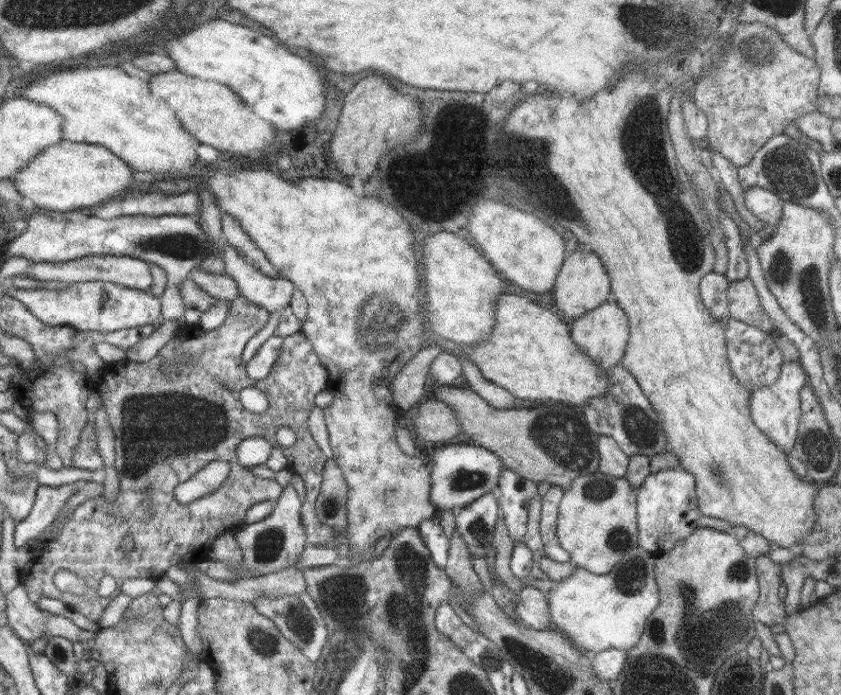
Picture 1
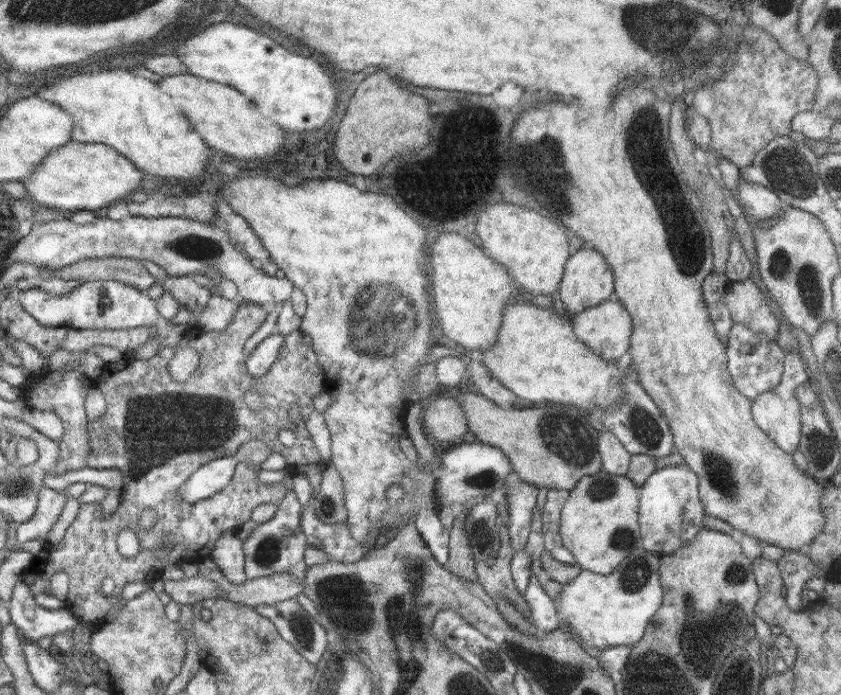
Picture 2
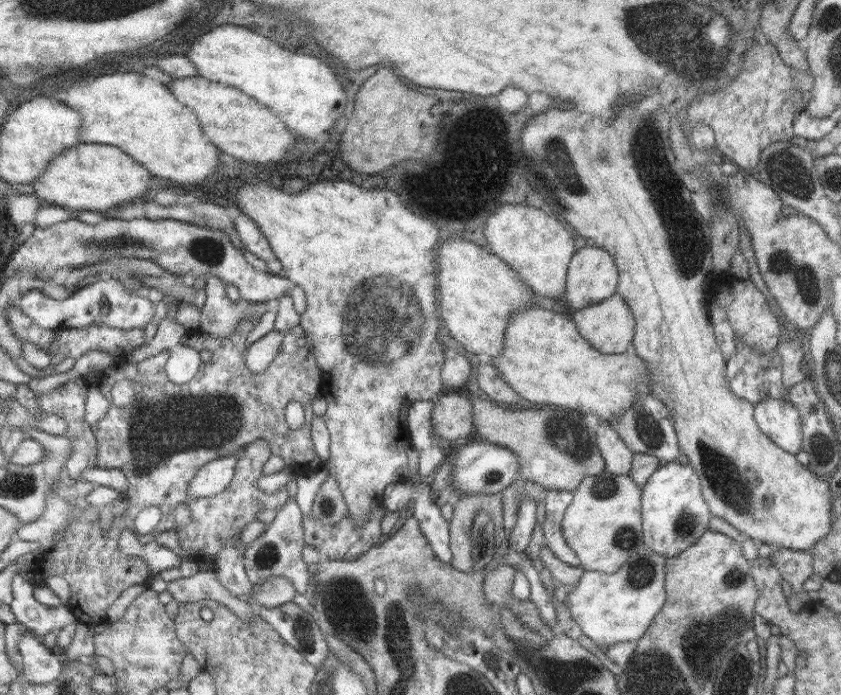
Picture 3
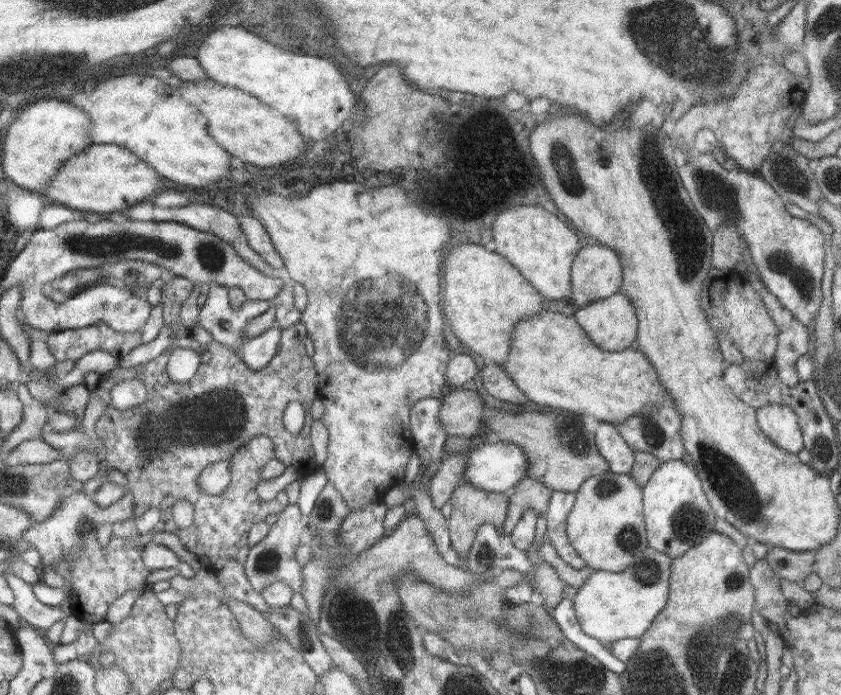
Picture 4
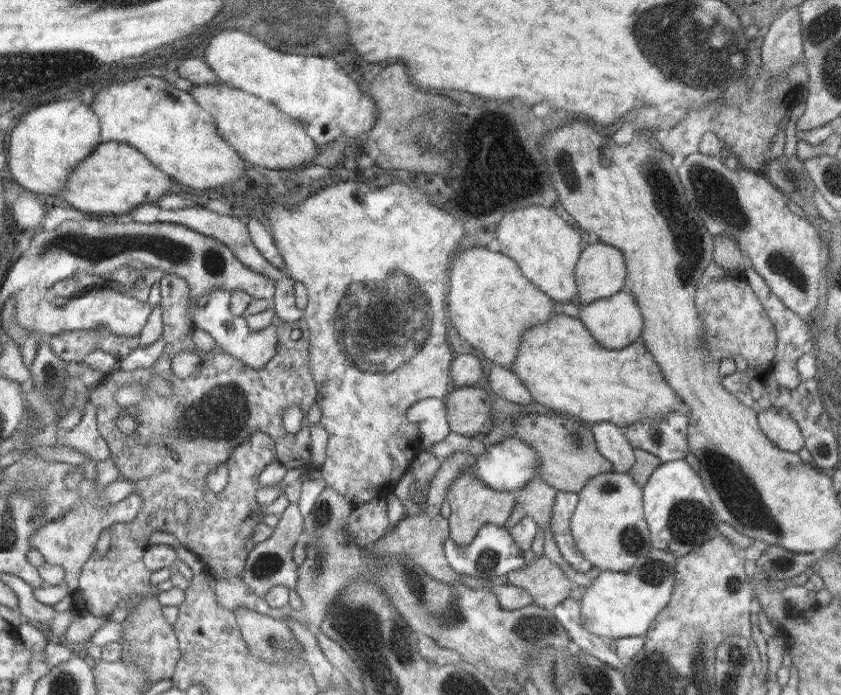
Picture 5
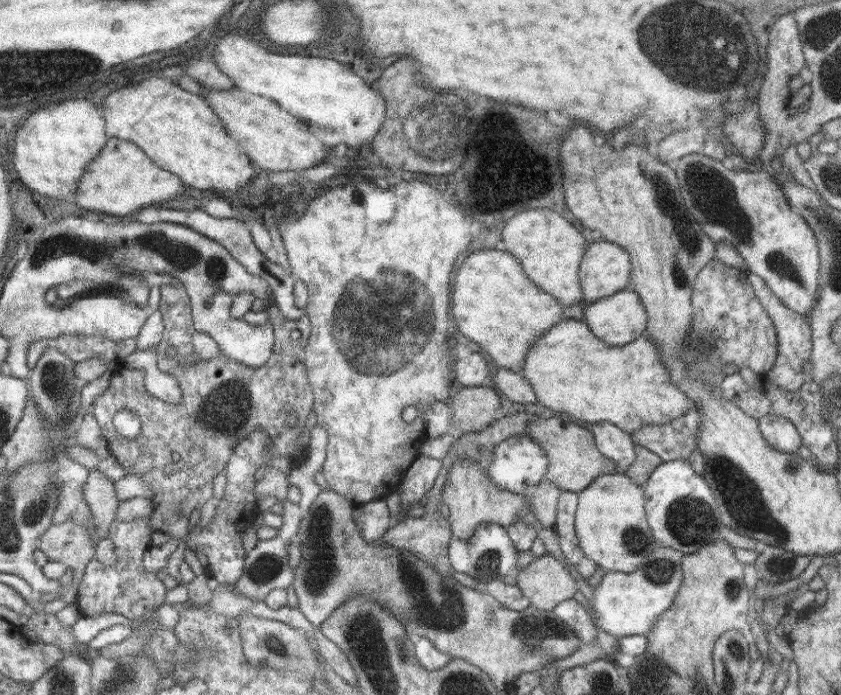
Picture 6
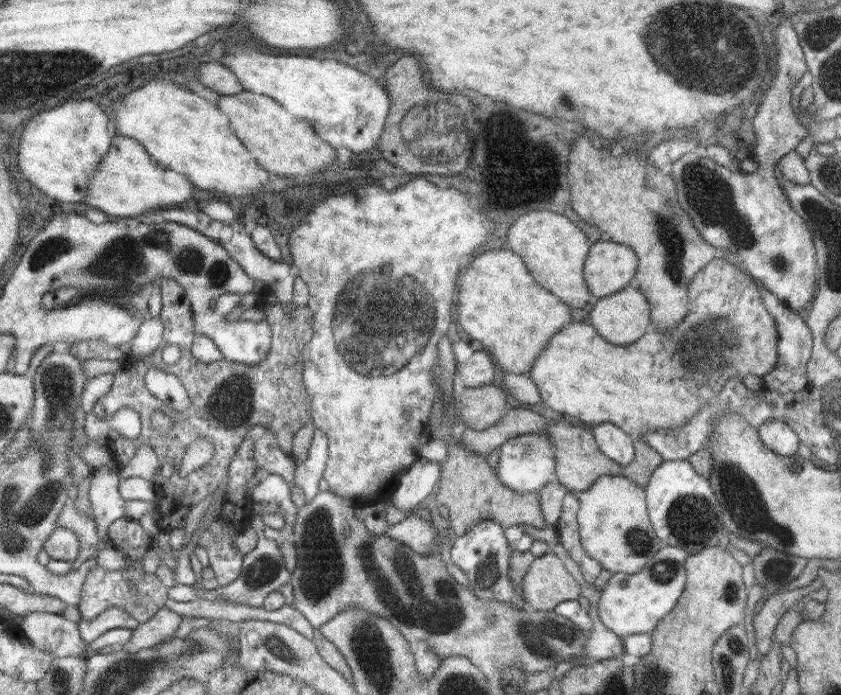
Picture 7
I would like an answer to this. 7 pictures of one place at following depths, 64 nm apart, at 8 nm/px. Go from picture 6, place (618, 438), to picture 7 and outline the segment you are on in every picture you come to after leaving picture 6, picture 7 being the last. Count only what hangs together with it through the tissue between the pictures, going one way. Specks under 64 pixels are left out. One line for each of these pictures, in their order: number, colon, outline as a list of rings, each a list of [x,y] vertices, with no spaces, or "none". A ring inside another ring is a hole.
7: [[[719,256],[693,276],[687,292],[687,316],[673,332],[667,334],[655,328],[653,332],[643,334],[637,342],[619,346],[605,340],[593,324],[573,322],[549,340],[545,352],[537,356],[531,372],[527,372],[527,376],[537,384],[543,404],[555,412],[561,412],[563,418],[593,424],[591,434],[599,452],[619,466],[627,466],[635,460],[637,438],[651,430],[675,430],[677,426],[685,426],[697,412],[715,402],[715,396],[731,378],[739,378],[741,382],[747,374],[763,378],[779,364],[777,324],[769,314],[759,282],[753,276],[747,276],[739,266]]]

